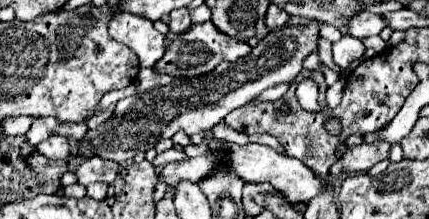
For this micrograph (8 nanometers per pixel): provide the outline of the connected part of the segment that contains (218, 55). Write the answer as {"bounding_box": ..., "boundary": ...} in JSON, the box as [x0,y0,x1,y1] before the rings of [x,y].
{"bounding_box":[155,22,249,78],"boundary":[[[201,22],[201,24],[191,24],[187,32],[173,36],[167,42],[165,54],[159,58],[155,64],[157,72],[175,76],[175,78],[193,78],[193,76],[203,76],[217,68],[219,62],[235,62],[239,58],[245,58],[249,54],[249,46],[245,42],[239,42],[235,38],[229,38],[227,34],[221,34],[217,28],[211,26],[211,22]]]}

